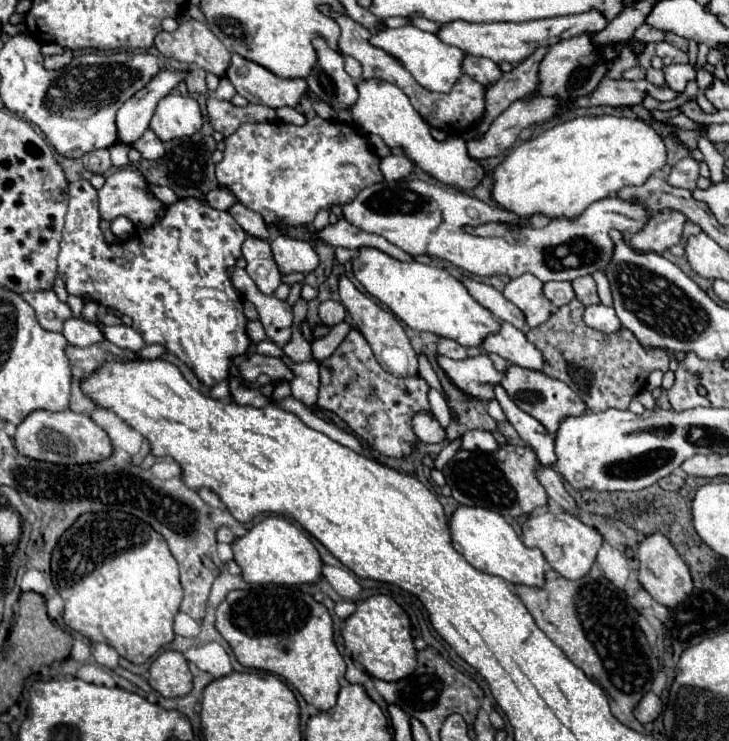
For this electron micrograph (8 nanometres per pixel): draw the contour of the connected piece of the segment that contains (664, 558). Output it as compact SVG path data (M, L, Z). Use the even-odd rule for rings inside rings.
M660 532L650 534L644 542L640 542L638 554L640 554L640 584L650 592L650 596L656 602L660 602L666 608L674 608L692 592L690 570L664 534Z

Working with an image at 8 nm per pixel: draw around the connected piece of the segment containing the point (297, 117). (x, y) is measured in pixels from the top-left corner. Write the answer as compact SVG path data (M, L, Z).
M278 108L276 114L278 114L278 118L280 118L282 122L290 122L290 124L296 124L296 126L306 124L304 114L300 114L296 108Z

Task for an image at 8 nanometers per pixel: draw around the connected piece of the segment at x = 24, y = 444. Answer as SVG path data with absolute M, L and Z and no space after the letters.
M34 410L30 412L20 424L14 434L16 450L34 460L46 460L54 464L86 464L104 460L112 454L112 442L108 434L96 426L90 416L76 414L72 410L48 412L48 410Z

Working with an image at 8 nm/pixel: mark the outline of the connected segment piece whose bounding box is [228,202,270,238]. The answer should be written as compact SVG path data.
M232 204L228 208L228 212L232 214L232 218L242 226L242 230L248 236L256 236L256 238L270 238L270 228L264 224L264 220L260 220L260 216L256 216L256 212L244 208L242 204Z

